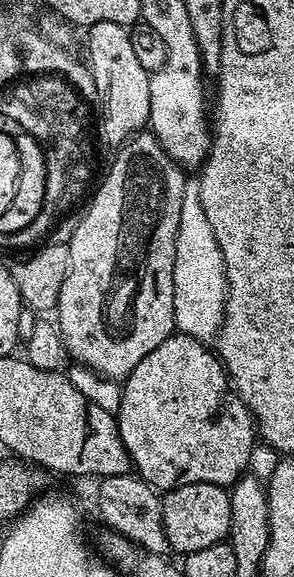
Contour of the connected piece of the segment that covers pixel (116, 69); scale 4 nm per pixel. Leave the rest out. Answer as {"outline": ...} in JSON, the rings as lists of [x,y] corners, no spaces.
{"outline":[[[97,22],[90,25],[86,32],[85,60],[93,74],[93,82],[97,82],[97,98],[93,104],[93,112],[97,117],[97,136],[102,143],[104,140],[111,150],[115,150],[149,121],[151,73],[137,59],[130,31],[124,25],[117,22]]]}

